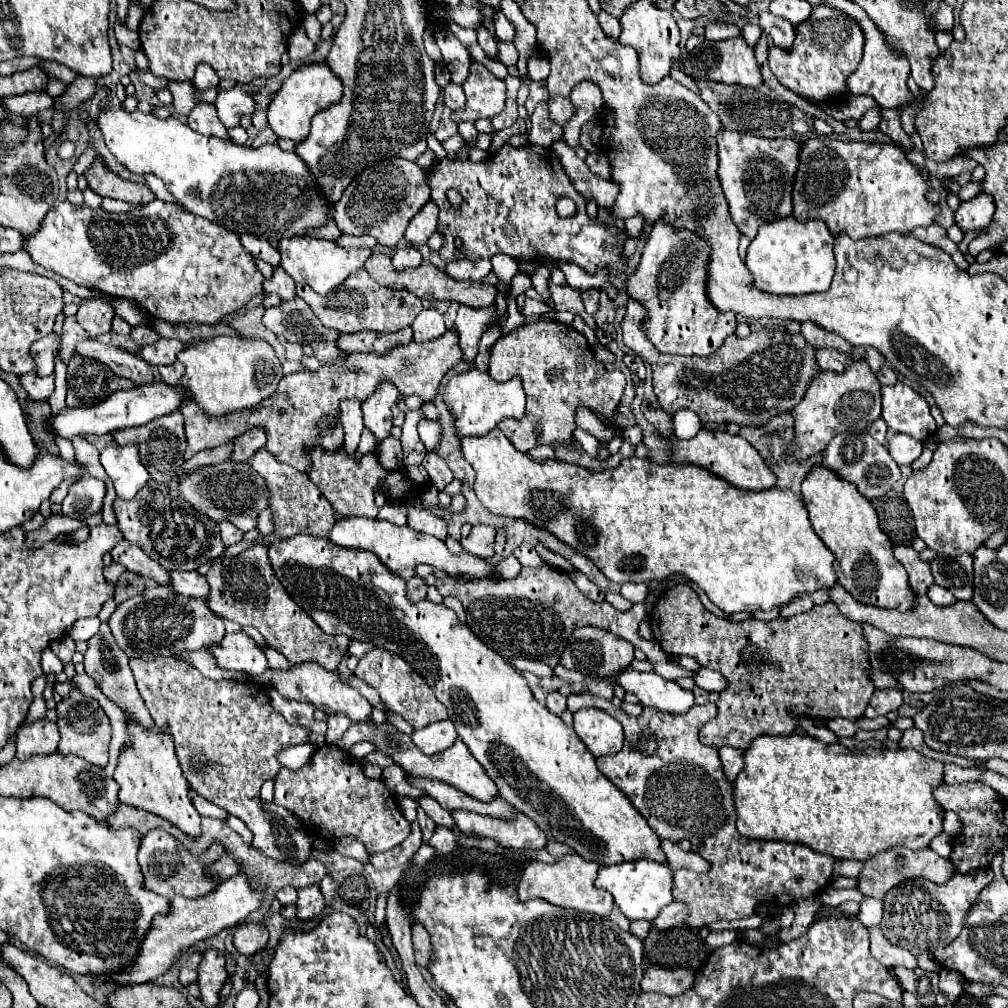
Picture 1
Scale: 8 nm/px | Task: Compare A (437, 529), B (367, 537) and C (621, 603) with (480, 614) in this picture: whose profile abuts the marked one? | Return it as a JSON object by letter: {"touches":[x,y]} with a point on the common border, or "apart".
{"A":"apart","B":{"touches":[481,578]},"C":{"touches":[615,607]}}

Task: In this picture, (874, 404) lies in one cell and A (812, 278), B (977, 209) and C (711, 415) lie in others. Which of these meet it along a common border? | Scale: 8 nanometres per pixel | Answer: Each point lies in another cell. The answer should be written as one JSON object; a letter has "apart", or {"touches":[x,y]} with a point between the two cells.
{"A":"apart","B":"apart","C":{"touches":[806,390]}}

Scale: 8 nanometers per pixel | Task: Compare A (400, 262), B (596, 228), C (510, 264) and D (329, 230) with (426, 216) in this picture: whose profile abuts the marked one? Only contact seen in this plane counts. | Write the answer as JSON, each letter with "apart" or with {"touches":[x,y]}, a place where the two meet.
{"A":{"touches":[410,243]},"B":{"touches":[439,213]},"C":"apart","D":"apart"}

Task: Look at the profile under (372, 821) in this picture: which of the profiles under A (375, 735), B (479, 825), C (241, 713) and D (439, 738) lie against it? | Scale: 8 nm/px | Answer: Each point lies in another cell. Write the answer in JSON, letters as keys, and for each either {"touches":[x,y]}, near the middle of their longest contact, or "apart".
{"A":{"touches":[339,749]},"B":"apart","C":{"touches":[306,832]},"D":"apart"}

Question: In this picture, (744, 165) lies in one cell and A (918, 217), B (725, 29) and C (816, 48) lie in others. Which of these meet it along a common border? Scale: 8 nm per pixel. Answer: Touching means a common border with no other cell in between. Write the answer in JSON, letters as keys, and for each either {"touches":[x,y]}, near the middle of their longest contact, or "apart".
{"A":{"touches":[795,177]},"B":"apart","C":"apart"}

